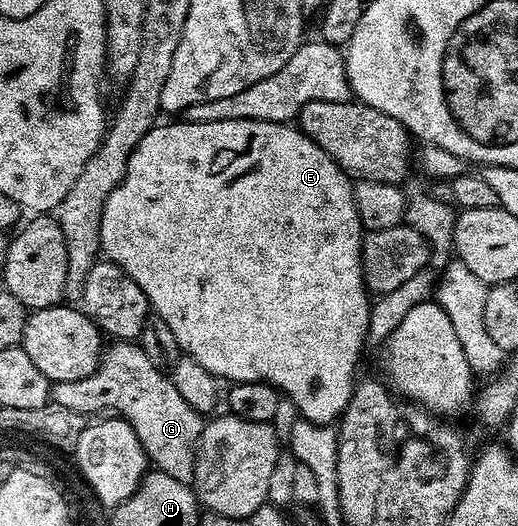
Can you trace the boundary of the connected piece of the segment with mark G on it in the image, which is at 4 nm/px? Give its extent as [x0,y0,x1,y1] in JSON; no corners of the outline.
[51,340,205,483]

